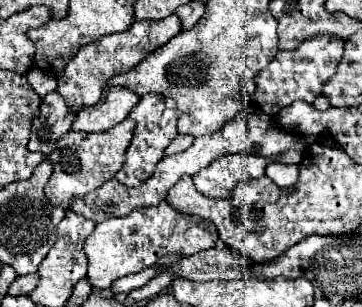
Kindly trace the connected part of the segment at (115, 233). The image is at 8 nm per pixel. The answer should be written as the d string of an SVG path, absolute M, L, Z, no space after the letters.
M161 201L157 207L135 209L123 219L103 221L93 229L93 233L83 243L83 251L89 259L87 281L91 283L93 289L103 291L109 289L115 279L153 267L161 257L169 253L193 255L201 249L209 249L215 245L217 245L217 233L213 233L211 225L207 223L197 225L195 221L189 221L189 217L173 213L167 201Z

